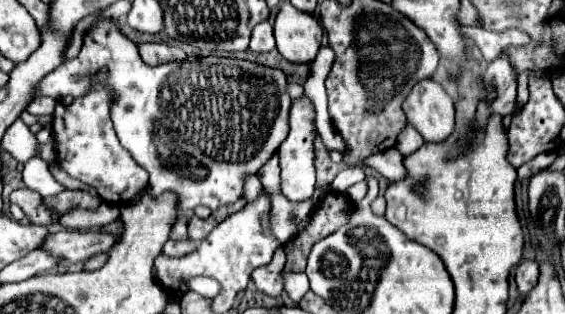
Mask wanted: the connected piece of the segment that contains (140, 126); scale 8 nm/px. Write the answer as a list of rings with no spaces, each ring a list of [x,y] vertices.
[[[99,19],[83,37],[83,47],[77,55],[77,59],[71,59],[71,61],[65,61],[63,65],[59,65],[59,69],[53,69],[51,73],[47,73],[47,77],[43,77],[43,81],[39,81],[39,85],[35,87],[35,99],[39,97],[53,97],[53,99],[63,99],[67,95],[73,95],[73,97],[79,97],[79,95],[85,95],[91,85],[95,85],[97,81],[93,81],[93,73],[99,69],[99,67],[107,67],[109,69],[109,79],[105,81],[105,85],[109,85],[113,91],[115,91],[115,103],[111,107],[111,117],[113,117],[113,125],[115,125],[115,131],[117,131],[117,137],[121,141],[123,147],[127,147],[133,155],[133,159],[147,169],[149,173],[149,187],[147,191],[151,195],[161,195],[163,191],[175,191],[179,195],[179,209],[187,211],[187,209],[195,209],[197,205],[205,205],[209,207],[211,211],[215,211],[217,207],[221,205],[227,205],[227,203],[235,203],[239,197],[243,197],[243,177],[249,175],[249,173],[257,173],[269,159],[271,155],[277,151],[277,147],[283,143],[283,139],[287,137],[289,133],[289,107],[291,107],[291,99],[287,95],[287,81],[285,81],[285,75],[283,71],[279,69],[269,69],[269,67],[261,67],[257,63],[251,63],[251,61],[239,61],[239,59],[225,59],[225,57],[201,57],[199,61],[183,61],[183,63],[163,63],[163,65],[155,65],[155,67],[149,67],[143,63],[139,51],[137,51],[137,43],[133,39],[129,39],[127,35],[123,35],[117,27],[117,23],[113,19]]]

